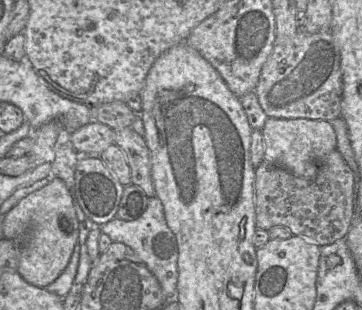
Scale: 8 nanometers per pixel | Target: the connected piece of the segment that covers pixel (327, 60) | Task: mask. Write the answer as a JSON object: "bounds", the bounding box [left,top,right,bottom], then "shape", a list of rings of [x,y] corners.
{"bounds":[255,29,343,121],"shape":[[[298,29],[291,37],[276,39],[262,67],[255,93],[267,117],[326,121],[340,117],[343,93],[341,53],[331,32],[311,34]]]}

